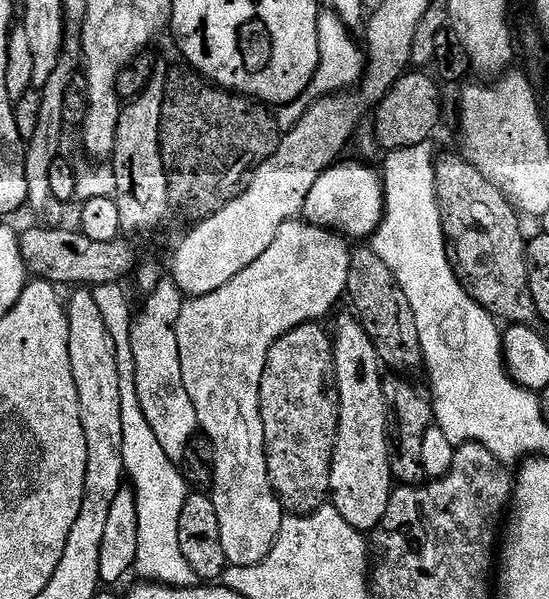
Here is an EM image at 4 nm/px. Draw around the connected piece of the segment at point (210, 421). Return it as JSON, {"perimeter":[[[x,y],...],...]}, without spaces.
{"perimeter":[[[300,218],[288,220],[282,226],[278,226],[278,234],[274,238],[274,242],[270,242],[266,254],[262,254],[262,258],[250,262],[250,266],[246,266],[246,270],[242,270],[242,274],[230,278],[230,282],[226,282],[226,286],[222,286],[210,294],[185,299],[180,306],[175,328],[178,338],[178,358],[181,359],[182,379],[185,382],[187,393],[190,394],[190,400],[194,404],[194,410],[197,411],[199,431],[208,437],[208,441],[212,443],[216,451],[216,477],[212,479],[210,495],[214,502],[214,510],[218,510],[218,530],[222,530],[222,550],[226,554],[231,567],[245,568],[262,562],[262,558],[266,558],[266,554],[270,554],[270,550],[278,538],[278,530],[282,530],[282,522],[286,515],[268,477],[268,451],[264,448],[264,427],[260,413],[260,383],[262,382],[268,352],[278,342],[278,338],[282,338],[290,330],[294,330],[303,324],[323,321],[325,319],[323,316],[339,302],[340,296],[342,300],[348,290],[350,256],[350,244],[345,237],[329,232],[327,228],[314,226]]]}

